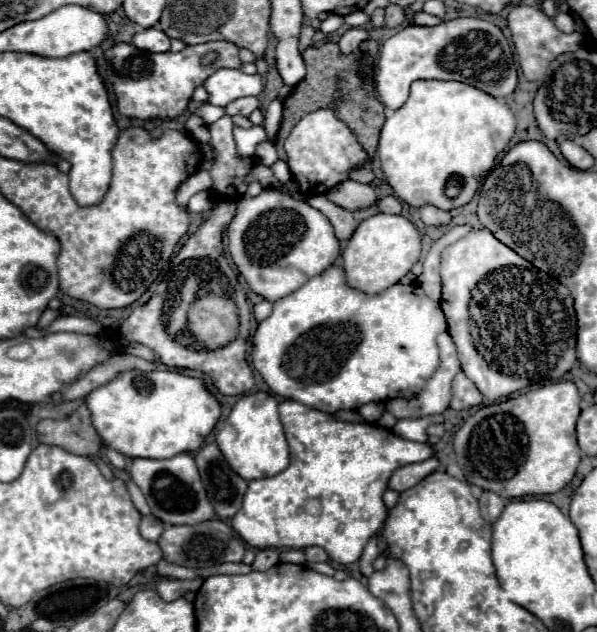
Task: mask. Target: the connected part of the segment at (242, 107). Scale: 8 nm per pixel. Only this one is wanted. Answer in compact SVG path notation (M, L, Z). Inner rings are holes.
M242 97L242 99L232 101L226 107L226 113L228 115L250 115L256 107L258 107L258 99L256 97Z

